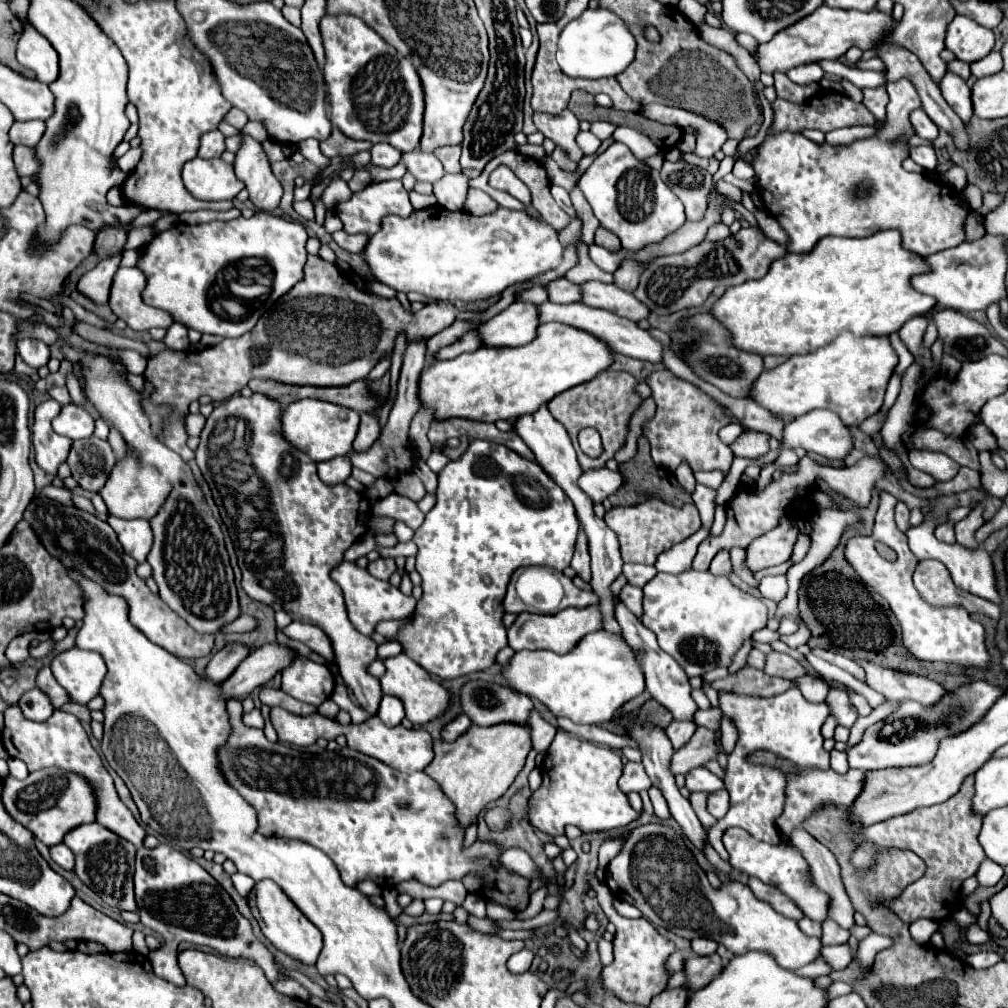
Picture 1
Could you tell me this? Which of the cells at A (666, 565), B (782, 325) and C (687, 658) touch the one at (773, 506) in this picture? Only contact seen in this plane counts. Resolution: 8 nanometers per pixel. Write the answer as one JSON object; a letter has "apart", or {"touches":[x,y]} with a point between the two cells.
{"A":{"touches":[697,549]},"B":"apart","C":{"touches":[700,570]}}

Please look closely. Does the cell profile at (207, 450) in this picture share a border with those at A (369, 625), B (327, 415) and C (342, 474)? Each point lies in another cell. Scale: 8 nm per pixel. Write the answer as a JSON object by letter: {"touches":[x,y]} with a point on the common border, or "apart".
{"A":{"touches":[344,602]},"B":{"touches":[291,443]},"C":{"touches":[323,481]}}

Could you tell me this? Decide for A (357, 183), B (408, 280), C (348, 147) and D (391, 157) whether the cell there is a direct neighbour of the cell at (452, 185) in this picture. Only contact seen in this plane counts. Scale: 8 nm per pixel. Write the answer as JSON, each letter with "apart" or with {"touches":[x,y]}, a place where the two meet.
{"A":"apart","B":{"touches":[448,210]},"C":"apart","D":"apart"}

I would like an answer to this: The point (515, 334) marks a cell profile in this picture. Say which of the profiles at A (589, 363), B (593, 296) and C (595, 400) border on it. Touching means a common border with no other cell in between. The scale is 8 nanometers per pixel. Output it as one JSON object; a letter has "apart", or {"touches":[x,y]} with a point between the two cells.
{"A":{"touches":[514,346]},"B":"apart","C":"apart"}

